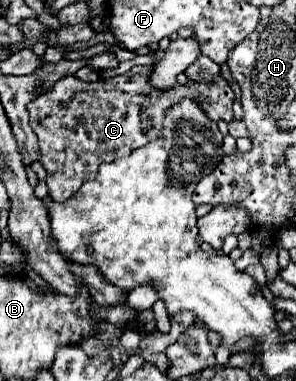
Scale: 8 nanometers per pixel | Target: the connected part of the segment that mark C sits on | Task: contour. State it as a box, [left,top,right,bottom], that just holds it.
[27,67,233,201]

